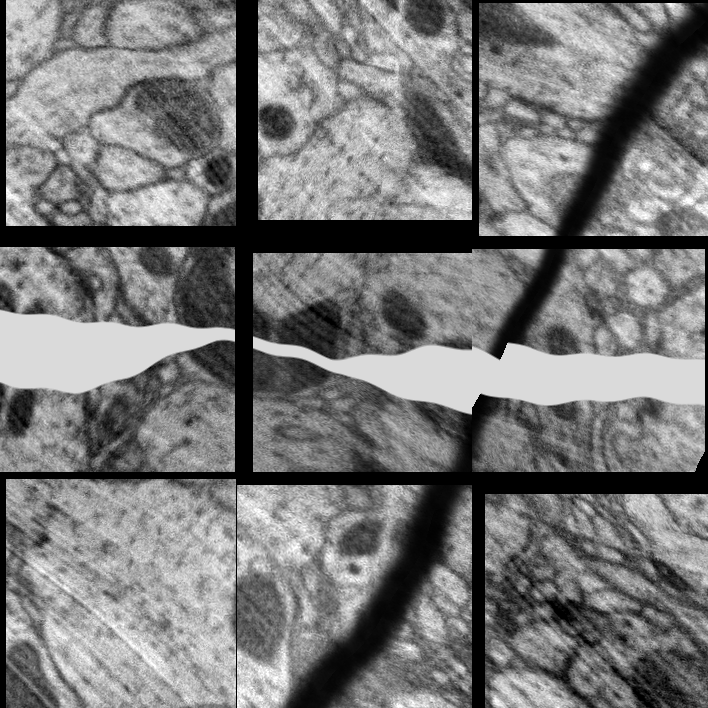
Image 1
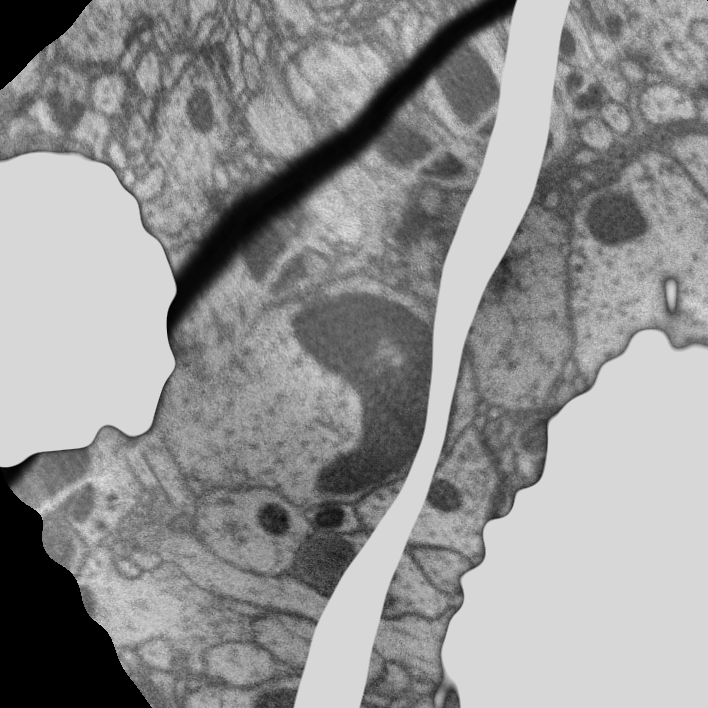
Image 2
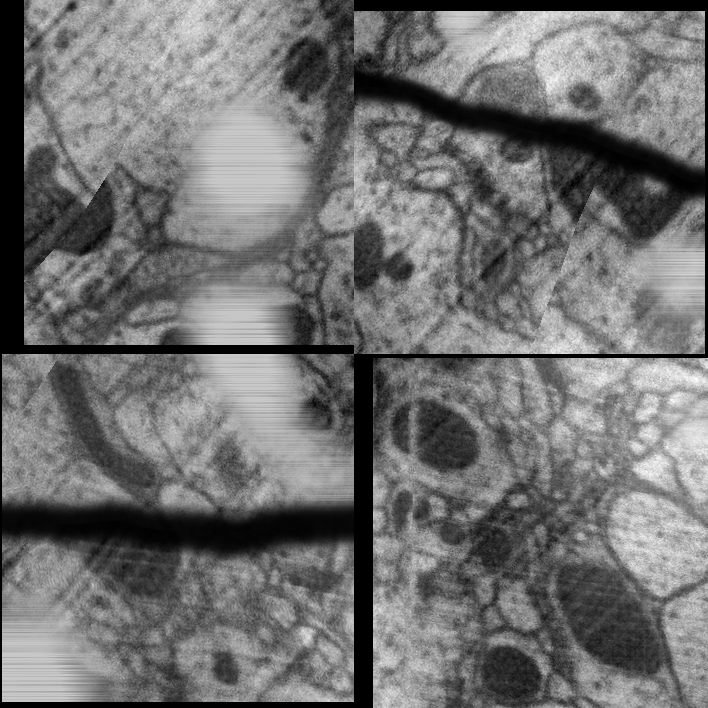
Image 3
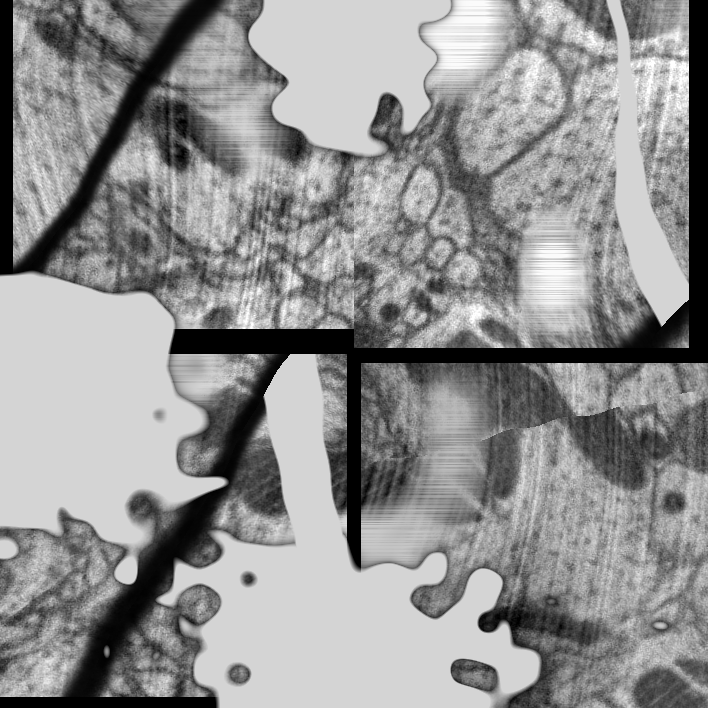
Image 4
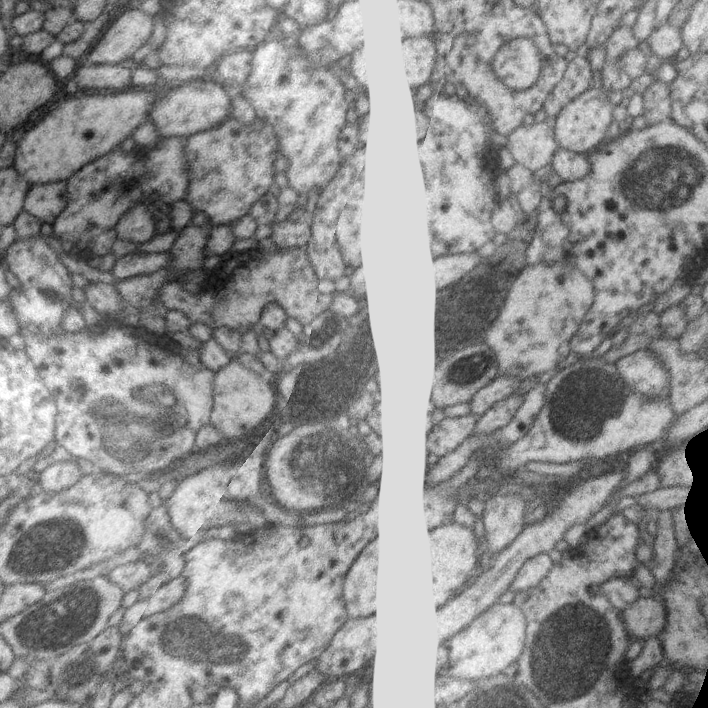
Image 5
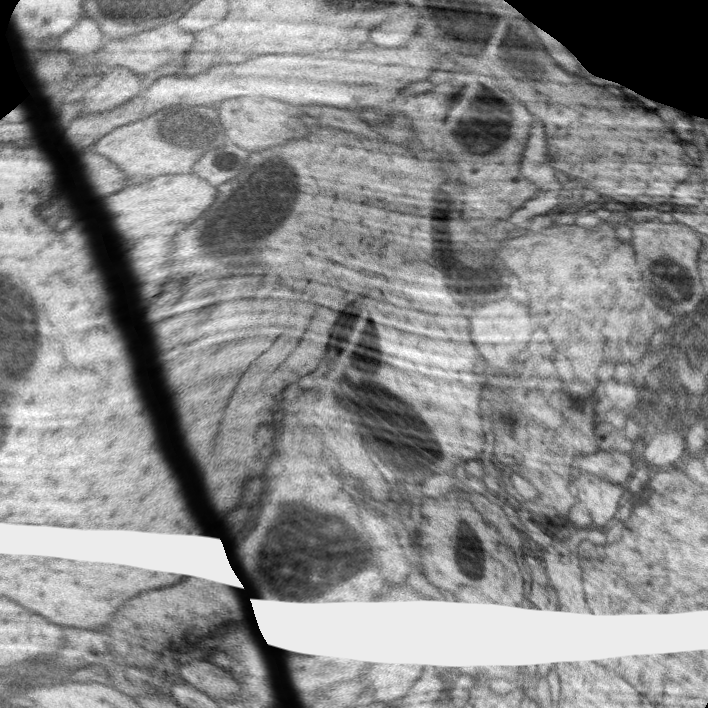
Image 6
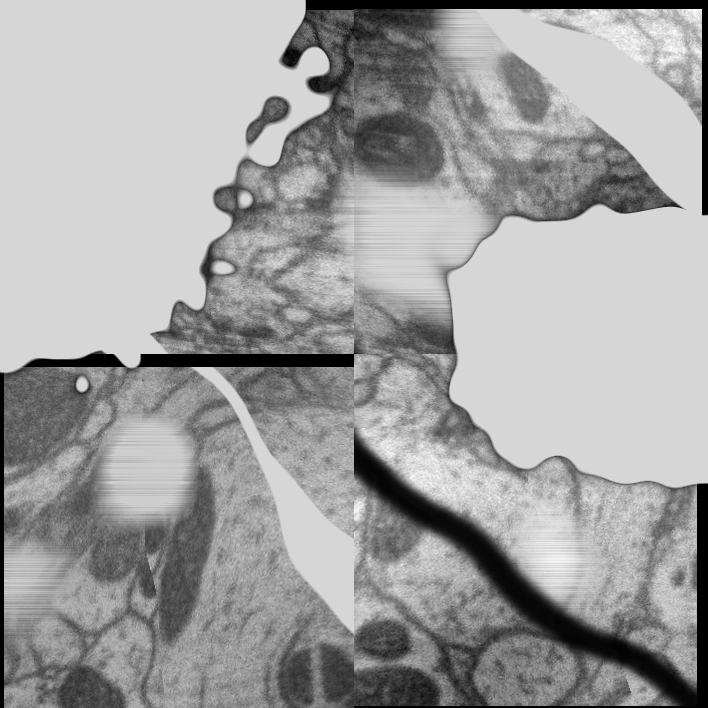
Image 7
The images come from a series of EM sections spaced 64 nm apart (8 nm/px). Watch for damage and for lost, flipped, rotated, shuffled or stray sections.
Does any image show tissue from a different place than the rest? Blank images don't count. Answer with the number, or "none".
5

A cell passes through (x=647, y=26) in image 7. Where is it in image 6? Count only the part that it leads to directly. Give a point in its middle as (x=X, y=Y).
(x=548, y=602)

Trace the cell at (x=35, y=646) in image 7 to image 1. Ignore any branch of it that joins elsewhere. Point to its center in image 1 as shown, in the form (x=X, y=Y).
(x=121, y=168)

